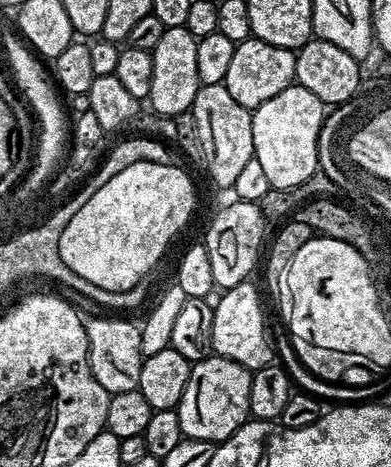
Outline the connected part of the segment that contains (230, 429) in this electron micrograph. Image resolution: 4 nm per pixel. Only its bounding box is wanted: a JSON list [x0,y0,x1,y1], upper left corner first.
[176,356,251,444]

